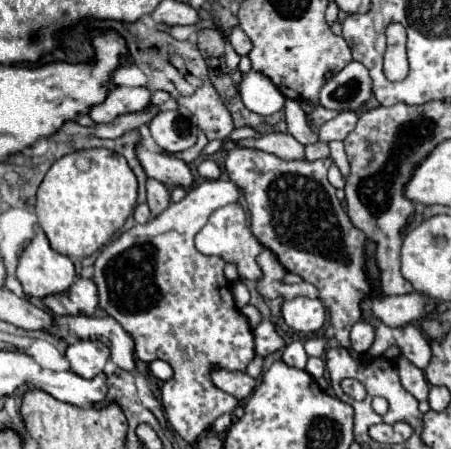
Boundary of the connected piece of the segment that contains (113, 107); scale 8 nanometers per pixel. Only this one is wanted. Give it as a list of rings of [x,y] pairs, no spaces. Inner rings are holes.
[[[119,86],[119,88],[113,88],[109,92],[109,98],[103,104],[93,106],[89,110],[89,116],[97,124],[109,124],[117,116],[121,116],[121,114],[145,110],[151,104],[151,96],[153,94],[147,88],[127,88],[127,86]]]

